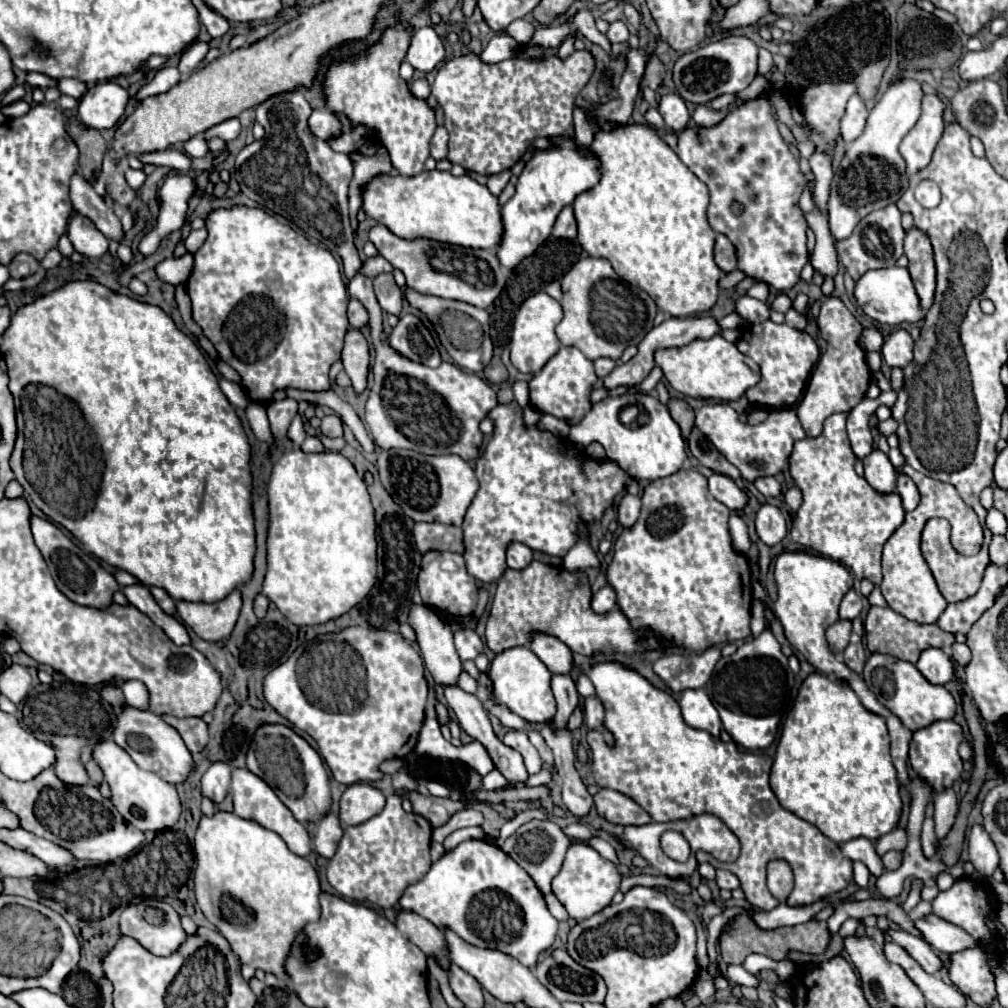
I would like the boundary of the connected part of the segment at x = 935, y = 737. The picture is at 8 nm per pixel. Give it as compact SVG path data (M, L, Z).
M938 720L914 732L910 742L910 764L918 772L918 776L924 778L934 788L934 792L952 786L954 780L962 774L962 758L958 754L962 738L964 738L962 726L954 720Z

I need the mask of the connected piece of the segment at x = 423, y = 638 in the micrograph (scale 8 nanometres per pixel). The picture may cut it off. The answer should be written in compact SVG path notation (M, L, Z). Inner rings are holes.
M410 604L408 624L416 632L416 642L420 646L422 660L426 664L426 670L432 674L432 678L438 684L456 684L456 680L458 680L458 676L462 672L462 662L460 662L460 658L456 654L456 648L454 648L452 630L450 630L448 622L442 618L442 614L428 608L428 606L424 606L424 604Z

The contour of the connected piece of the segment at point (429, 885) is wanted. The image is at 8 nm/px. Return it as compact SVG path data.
M466 840L458 844L454 850L448 850L436 860L428 874L418 880L416 884L410 884L398 904L404 910L412 910L426 920L430 920L438 928L452 928L460 938L466 942L480 946L480 948L494 948L504 954L514 956L522 966L532 968L538 962L538 956L548 950L556 938L558 920L550 914L544 894L538 890L534 880L528 876L528 872L510 858L502 848L498 848L494 842L488 840Z

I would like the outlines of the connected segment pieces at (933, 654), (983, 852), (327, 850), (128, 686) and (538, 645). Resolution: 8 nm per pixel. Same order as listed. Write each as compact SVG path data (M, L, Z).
M928 648L922 652L916 668L924 674L924 678L932 684L946 684L954 678L954 660L946 652L938 648Z
M974 824L968 830L966 844L968 844L970 862L974 864L974 868L982 876L992 876L992 872L1000 864L1000 856L998 856L998 850L994 848L994 842L990 840L990 834L982 824Z
M328 812L318 824L316 824L316 834L314 834L314 848L320 856L332 858L338 846L338 840L342 838L342 826L338 816Z
M138 680L124 682L122 694L124 694L124 698L130 706L136 706L136 708L142 708L142 710L148 708L148 690L142 682L138 682Z
M532 632L528 648L554 672L570 672L572 668L572 652L570 648L560 642L556 636L544 632Z

